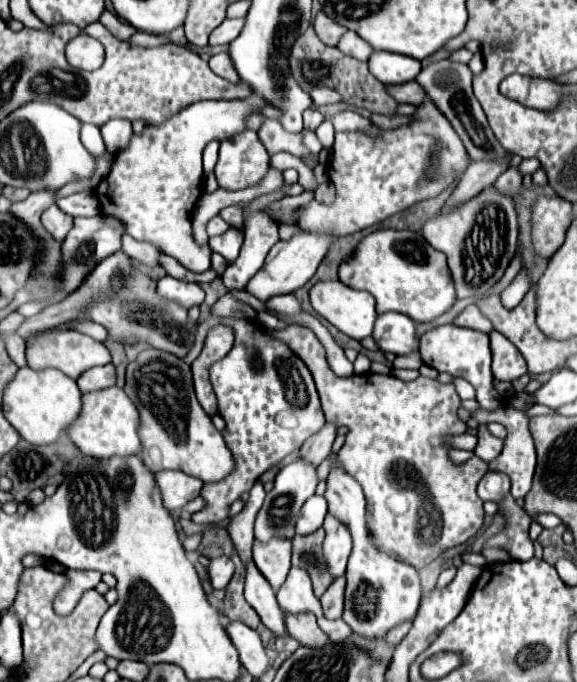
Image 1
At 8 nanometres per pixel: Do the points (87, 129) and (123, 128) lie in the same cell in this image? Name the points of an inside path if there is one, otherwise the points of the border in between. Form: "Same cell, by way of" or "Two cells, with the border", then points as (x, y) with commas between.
Two cells, with the border (100, 127), (101, 135), (104, 144), (106, 144), (106, 150), (108, 154)

